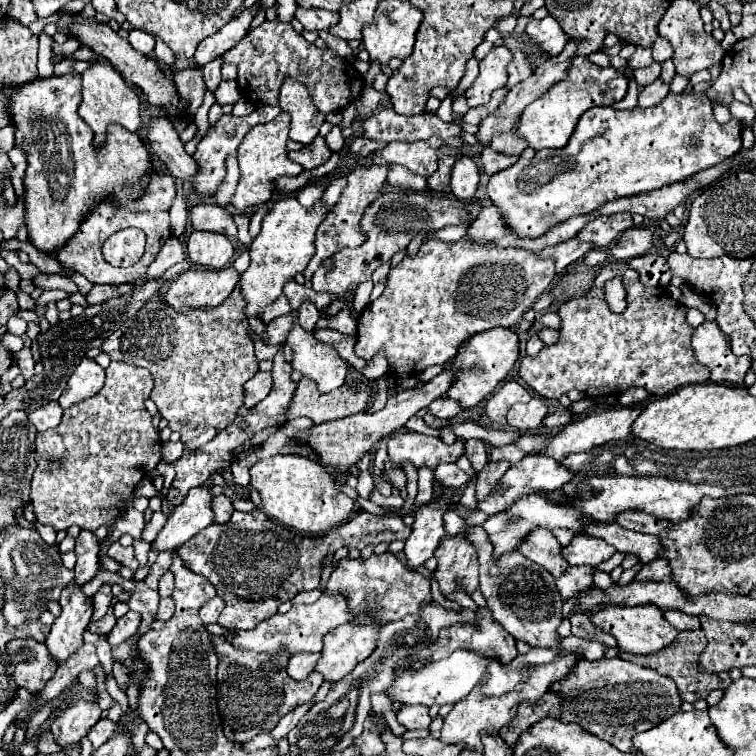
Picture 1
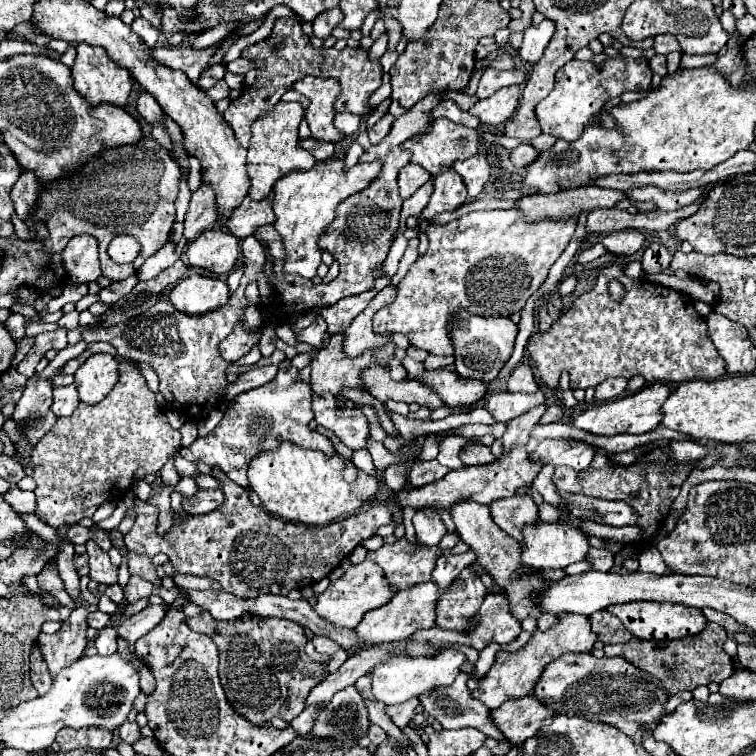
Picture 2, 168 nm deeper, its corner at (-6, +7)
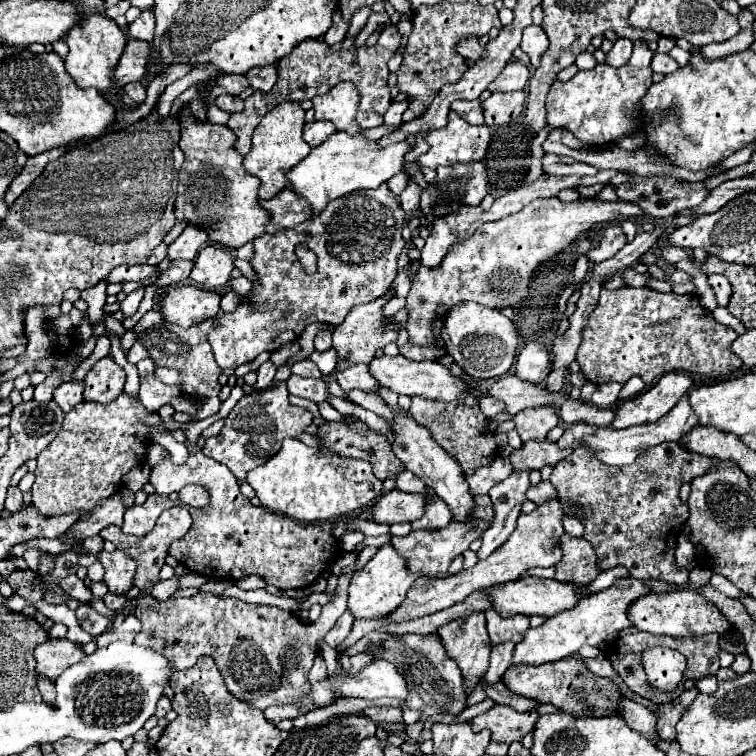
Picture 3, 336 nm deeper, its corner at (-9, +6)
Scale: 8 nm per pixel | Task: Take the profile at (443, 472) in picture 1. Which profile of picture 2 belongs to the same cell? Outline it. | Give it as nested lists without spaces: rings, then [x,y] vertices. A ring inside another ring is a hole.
[[[431,460],[431,462],[419,462],[419,464],[413,464],[413,468],[409,470],[407,474],[407,482],[415,488],[419,486],[425,486],[425,484],[431,484],[435,480],[441,480],[449,470],[445,466],[441,466],[437,460]]]

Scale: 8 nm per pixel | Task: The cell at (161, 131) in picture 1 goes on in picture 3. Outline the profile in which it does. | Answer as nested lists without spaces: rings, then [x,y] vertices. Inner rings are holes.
[[[128,83],[124,87],[124,91],[134,103],[144,103],[146,101],[146,87],[142,83]]]

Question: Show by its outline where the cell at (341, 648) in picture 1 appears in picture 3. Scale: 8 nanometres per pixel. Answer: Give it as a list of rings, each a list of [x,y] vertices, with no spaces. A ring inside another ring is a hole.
[[[552,501],[552,505],[540,505],[534,513],[528,513],[528,515],[522,513],[518,517],[516,531],[488,559],[478,561],[472,569],[462,569],[460,573],[442,577],[442,579],[440,577],[418,577],[412,583],[404,603],[396,611],[386,615],[386,619],[392,623],[402,623],[402,621],[426,617],[426,615],[432,615],[436,611],[448,609],[448,607],[464,601],[476,589],[484,589],[494,583],[514,581],[514,579],[522,577],[524,571],[534,569],[534,567],[554,567],[562,559],[560,537],[566,533],[562,519],[564,519],[564,511],[560,509],[560,505],[556,505],[556,501]]]

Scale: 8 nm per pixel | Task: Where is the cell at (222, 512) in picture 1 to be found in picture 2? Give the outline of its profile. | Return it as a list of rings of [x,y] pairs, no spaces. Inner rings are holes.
[[[197,488],[197,492],[189,498],[183,498],[183,510],[187,514],[207,514],[213,512],[213,508],[219,508],[223,504],[223,492],[219,488],[215,490],[203,490]]]

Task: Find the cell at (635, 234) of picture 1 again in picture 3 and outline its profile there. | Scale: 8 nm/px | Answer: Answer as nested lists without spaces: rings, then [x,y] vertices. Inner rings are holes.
[[[618,223],[608,225],[606,229],[602,229],[600,235],[602,235],[600,245],[598,245],[596,249],[588,251],[588,259],[590,259],[592,263],[600,263],[600,261],[604,261],[604,259],[614,257],[614,255],[628,243],[628,241],[626,241],[626,235],[624,235],[624,231],[622,231],[622,227],[620,227]]]

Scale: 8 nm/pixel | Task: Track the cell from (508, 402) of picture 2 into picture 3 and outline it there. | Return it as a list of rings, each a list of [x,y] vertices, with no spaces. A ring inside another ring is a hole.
[[[480,395],[480,397],[478,397],[478,405],[480,405],[482,413],[484,413],[488,419],[496,417],[498,413],[502,413],[502,411],[506,409],[504,401],[500,401],[500,399],[496,399],[496,397],[488,397],[488,395]]]

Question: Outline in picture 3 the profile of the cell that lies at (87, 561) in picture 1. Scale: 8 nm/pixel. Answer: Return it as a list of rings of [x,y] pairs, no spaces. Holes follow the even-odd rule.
[[[116,549],[114,553],[100,551],[98,559],[104,565],[104,583],[108,585],[110,593],[126,595],[126,591],[132,587],[132,577],[136,571],[136,563],[132,561],[132,557]]]

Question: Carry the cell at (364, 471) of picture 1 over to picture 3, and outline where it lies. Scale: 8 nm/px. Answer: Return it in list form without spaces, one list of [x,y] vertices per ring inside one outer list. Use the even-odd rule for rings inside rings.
[[[290,375],[286,383],[288,383],[290,395],[296,395],[296,397],[302,397],[308,401],[328,401],[328,397],[330,397],[328,385],[318,379],[304,379],[298,375]]]

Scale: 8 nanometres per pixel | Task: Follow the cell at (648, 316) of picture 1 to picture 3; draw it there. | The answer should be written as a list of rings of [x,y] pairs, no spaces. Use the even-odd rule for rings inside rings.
[[[602,287],[596,309],[590,315],[590,321],[582,333],[582,345],[576,353],[576,361],[580,363],[582,373],[594,385],[604,385],[610,381],[626,383],[630,377],[640,375],[648,387],[652,387],[662,375],[672,371],[700,375],[702,379],[722,379],[738,373],[742,361],[730,351],[730,343],[738,337],[738,333],[730,327],[714,321],[712,313],[700,307],[696,295],[676,295],[676,293],[658,293],[650,287],[622,287],[618,291],[610,291]]]

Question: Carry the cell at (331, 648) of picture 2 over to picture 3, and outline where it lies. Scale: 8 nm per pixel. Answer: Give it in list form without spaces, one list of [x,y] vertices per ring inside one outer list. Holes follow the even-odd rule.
[[[346,611],[346,613],[336,621],[336,625],[326,633],[324,641],[326,641],[330,647],[338,649],[338,647],[344,643],[344,639],[348,637],[348,633],[350,633],[350,629],[352,629],[352,623],[354,623],[354,617],[352,617],[352,613]]]

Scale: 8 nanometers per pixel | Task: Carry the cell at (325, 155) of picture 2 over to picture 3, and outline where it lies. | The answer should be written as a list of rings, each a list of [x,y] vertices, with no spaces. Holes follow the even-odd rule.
[[[314,121],[314,123],[308,123],[304,125],[304,141],[310,145],[310,147],[318,147],[326,141],[326,137],[330,137],[334,133],[334,125],[328,123],[328,121]]]

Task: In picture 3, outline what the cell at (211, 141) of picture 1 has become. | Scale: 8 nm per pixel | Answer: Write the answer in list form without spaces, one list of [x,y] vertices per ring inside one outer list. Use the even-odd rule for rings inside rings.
[[[188,225],[182,235],[168,247],[168,257],[174,259],[196,259],[200,247],[208,241],[208,233],[204,227]]]

